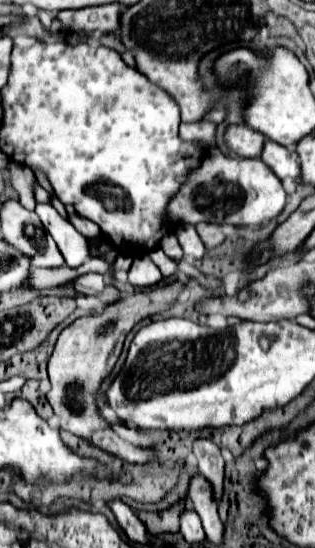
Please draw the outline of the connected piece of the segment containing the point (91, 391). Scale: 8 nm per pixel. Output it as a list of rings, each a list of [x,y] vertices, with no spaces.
[[[173,280],[159,288],[145,288],[131,296],[123,296],[121,300],[109,304],[103,312],[93,312],[85,318],[77,318],[75,322],[71,322],[67,328],[61,330],[55,350],[47,364],[49,380],[51,380],[51,390],[47,392],[47,400],[53,406],[53,412],[59,416],[59,426],[63,430],[77,434],[77,436],[89,440],[91,444],[99,446],[101,450],[111,452],[131,464],[135,464],[135,462],[143,464],[153,458],[149,450],[133,446],[115,434],[113,426],[101,416],[95,396],[101,388],[101,382],[111,374],[113,366],[117,364],[127,332],[139,320],[171,308],[177,302],[177,298],[185,292],[185,288],[187,288],[187,284],[181,280]]]

